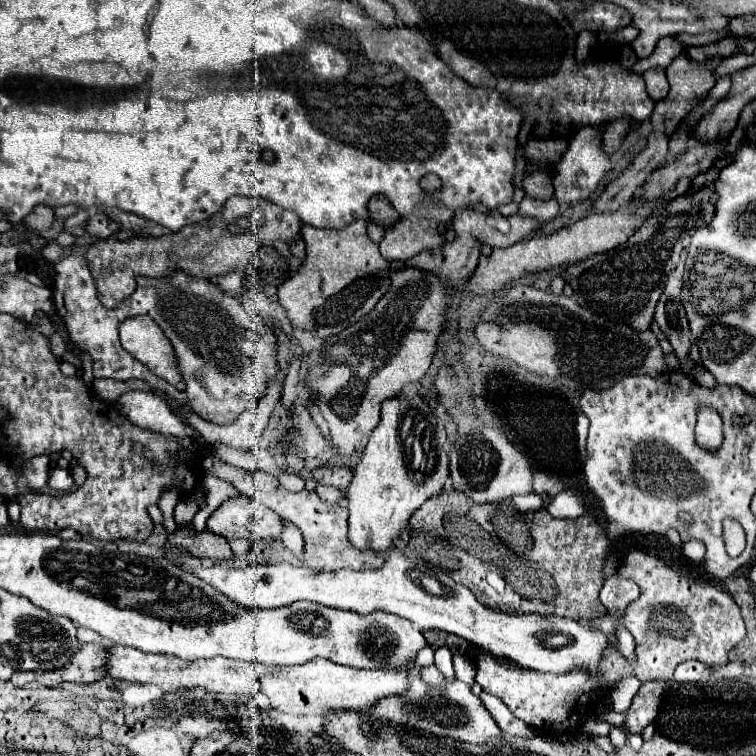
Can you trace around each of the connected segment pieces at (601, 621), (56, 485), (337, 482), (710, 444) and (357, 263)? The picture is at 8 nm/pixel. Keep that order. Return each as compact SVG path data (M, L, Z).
M605 616L605 618L597 618L597 620L593 620L591 622L591 626L593 628L597 628L597 630L601 630L601 632L605 632L609 638L613 638L613 642L615 642L615 626L613 626L613 618L609 618L609 616Z
M55 466L51 470L51 478L49 478L49 486L53 490L69 490L73 486L73 478L71 478L71 472L69 470L63 470L59 466Z
M321 468L321 470L313 470L313 472L301 470L301 476L305 476L305 478L313 476L315 480L321 480L329 486L335 486L335 488L343 490L343 492L351 482L351 470L349 468Z
M709 406L697 408L697 444L706 450L715 450L723 444L723 422L717 410Z
M355 220L353 224L341 230L321 230L303 224L301 228L303 240L307 244L307 258L301 264L299 272L289 276L277 290L277 302L285 308L287 318L291 320L293 328L309 330L321 338L329 338L345 330L347 326L359 322L365 314L369 314L381 296L389 288L389 262L379 254L379 246L367 234L367 222Z

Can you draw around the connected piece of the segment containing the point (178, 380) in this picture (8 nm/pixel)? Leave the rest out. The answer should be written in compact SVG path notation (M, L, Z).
M133 316L121 324L123 348L133 352L133 356L143 362L153 374L175 384L179 391L185 389L185 383L177 368L177 359L173 348L169 346L163 330L149 316Z

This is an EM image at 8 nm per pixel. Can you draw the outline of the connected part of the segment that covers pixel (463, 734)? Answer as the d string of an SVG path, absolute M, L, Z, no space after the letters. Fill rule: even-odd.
M417 668L413 670L409 682L411 682L409 690L403 696L383 698L371 710L367 710L369 718L373 718L373 722L407 724L411 728L427 730L437 736L449 736L459 742L471 742L471 744L481 744L501 734L499 726L485 710L483 702L477 696L473 696L471 688L465 682L455 680L455 682L447 682L441 690L429 690L429 686L425 686L425 682L419 678Z

